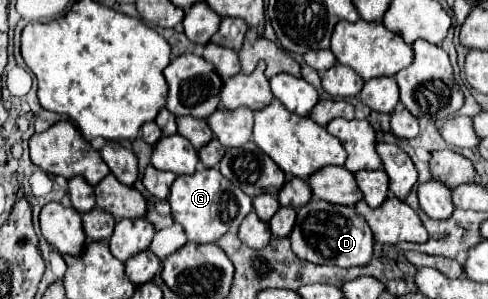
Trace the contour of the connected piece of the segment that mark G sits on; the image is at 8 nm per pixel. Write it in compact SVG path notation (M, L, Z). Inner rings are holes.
M199 169L193 175L181 175L175 179L169 197L171 215L183 225L187 239L193 243L215 243L227 231L237 231L241 221L251 213L251 197L233 187L219 169Z

